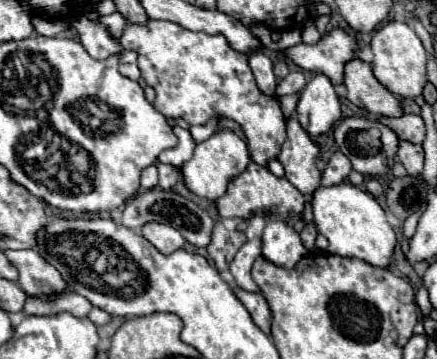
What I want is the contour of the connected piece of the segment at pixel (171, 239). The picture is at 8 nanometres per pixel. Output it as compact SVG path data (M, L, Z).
M148 223L142 227L142 235L164 255L174 253L176 249L184 247L184 237L170 225L162 225L162 223Z

